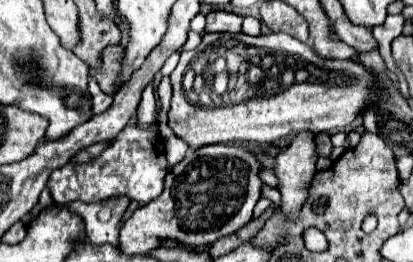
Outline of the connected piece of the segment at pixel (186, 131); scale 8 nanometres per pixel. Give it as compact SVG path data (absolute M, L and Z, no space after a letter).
M206 34L198 48L180 54L180 62L176 70L170 74L172 106L168 110L168 124L174 130L174 134L192 148L200 148L206 144L228 144L232 140L270 144L278 138L298 134L300 130L312 130L314 134L332 132L336 128L344 128L352 124L356 116L362 112L362 108L376 94L374 80L370 72L366 72L366 68L360 68L360 64L352 60L322 60L314 54L314 50L308 44L302 44L294 40L292 36L288 40L284 36L264 34L264 36L256 36L252 44L246 42L246 34L230 34L230 38L236 38L248 46L254 46L256 42L256 48L264 48L270 54L292 56L292 78L286 80L284 92L278 92L274 96L254 94L236 106L204 108L204 106L192 104L188 98L184 98L182 76L192 64L192 60L196 60L202 54L202 50L206 50L214 42L214 34Z

